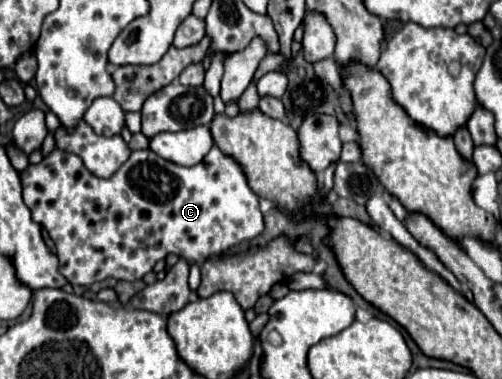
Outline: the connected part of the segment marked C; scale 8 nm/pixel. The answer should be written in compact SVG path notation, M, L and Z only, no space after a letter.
M217 146L191 168L163 160L153 150L135 150L109 180L87 172L79 156L53 150L37 166L31 164L21 172L21 184L23 200L31 208L33 220L41 224L55 242L59 272L69 284L91 286L105 278L133 282L153 270L153 266L167 254L175 254L187 260L187 264L203 264L211 256L219 256L265 230L259 196L251 190L243 166Z

